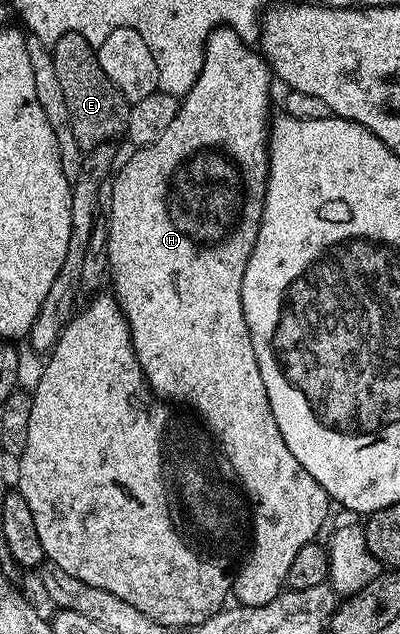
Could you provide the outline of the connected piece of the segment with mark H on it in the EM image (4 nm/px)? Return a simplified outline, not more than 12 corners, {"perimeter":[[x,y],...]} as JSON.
{"perimeter":[[216,27],[114,172],[109,283],[160,400],[234,469],[265,605],[318,536],[241,297],[273,72]]}

